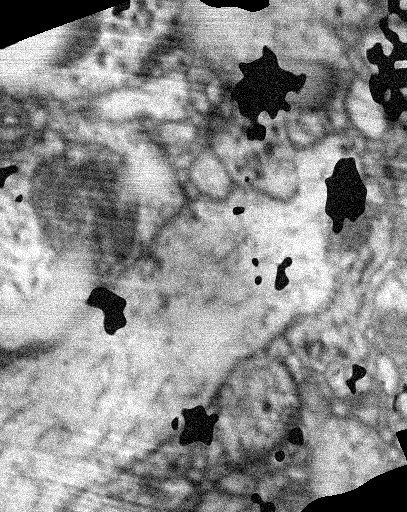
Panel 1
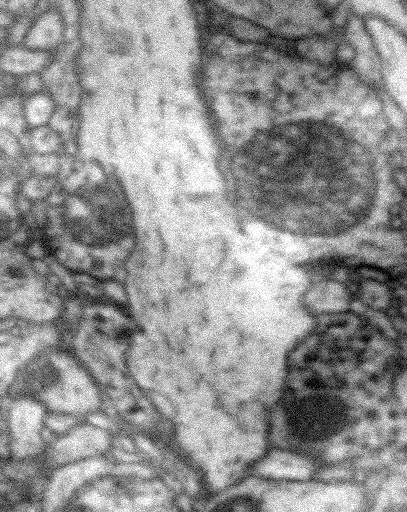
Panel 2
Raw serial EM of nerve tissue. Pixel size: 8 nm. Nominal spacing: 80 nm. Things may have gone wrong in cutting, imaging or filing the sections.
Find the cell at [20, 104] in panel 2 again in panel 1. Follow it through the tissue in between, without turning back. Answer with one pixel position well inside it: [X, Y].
[217, 507]

